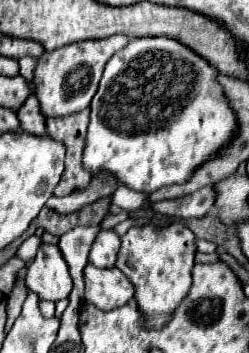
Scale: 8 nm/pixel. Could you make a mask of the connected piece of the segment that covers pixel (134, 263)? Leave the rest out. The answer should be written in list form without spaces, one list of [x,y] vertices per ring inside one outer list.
[[[173,222],[165,228],[133,226],[125,236],[121,236],[117,268],[135,286],[137,306],[145,314],[143,328],[163,328],[173,318],[177,304],[181,304],[189,294],[195,252],[195,234],[183,222]]]

